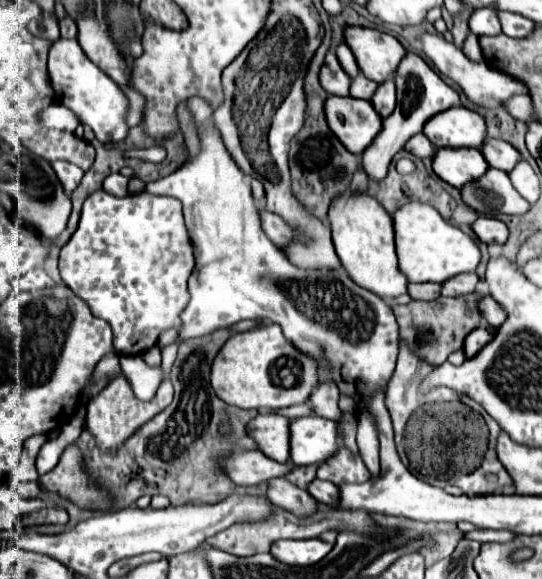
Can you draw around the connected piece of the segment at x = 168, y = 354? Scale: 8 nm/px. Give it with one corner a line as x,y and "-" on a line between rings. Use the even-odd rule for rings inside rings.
171,344
171,346
163,348
161,354
163,354
163,364
161,364
161,368
163,368
163,376
169,378
169,372
171,372
171,366
173,366
175,354
177,354
177,344

